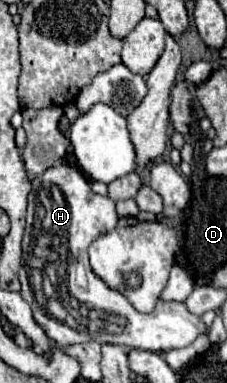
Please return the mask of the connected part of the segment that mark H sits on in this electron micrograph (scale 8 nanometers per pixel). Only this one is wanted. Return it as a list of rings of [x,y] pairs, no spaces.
[[[66,162],[46,169],[32,181],[22,241],[20,295],[30,305],[34,319],[58,345],[98,341],[154,353],[192,345],[204,333],[204,325],[198,315],[186,311],[184,303],[166,303],[160,299],[152,313],[138,313],[124,295],[110,289],[90,269],[90,243],[114,229],[116,221],[114,201],[92,193],[88,179]]]

